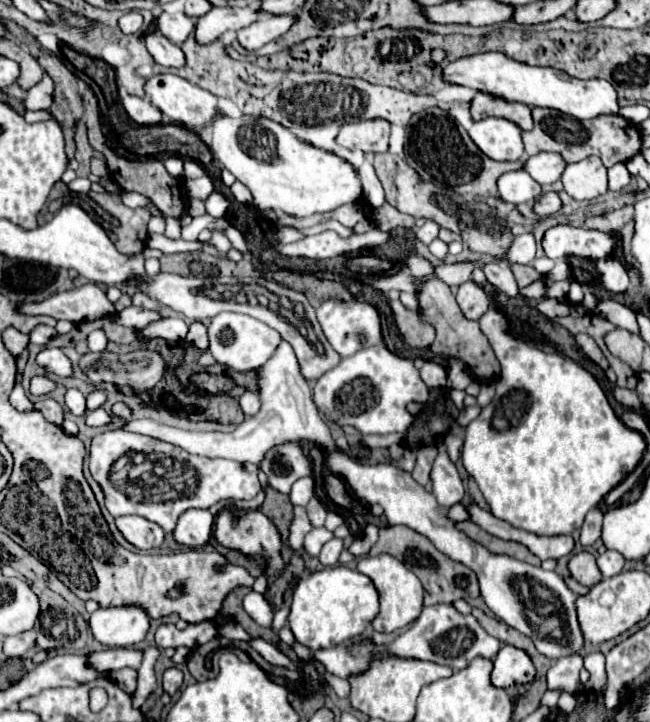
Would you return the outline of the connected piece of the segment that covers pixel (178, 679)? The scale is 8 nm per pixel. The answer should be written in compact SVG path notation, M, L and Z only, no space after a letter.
M168 668L166 672L164 672L164 680L162 680L162 686L164 686L164 692L166 694L176 694L178 692L178 688L182 686L182 672L178 670L178 668Z

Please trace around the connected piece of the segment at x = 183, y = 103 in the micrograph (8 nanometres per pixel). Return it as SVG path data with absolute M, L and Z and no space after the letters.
M156 74L156 76L148 78L144 84L144 94L162 114L166 114L170 118L172 124L206 128L212 124L212 118L216 114L220 114L218 100L214 94L210 94L208 90L202 90L200 86L196 86L176 74Z

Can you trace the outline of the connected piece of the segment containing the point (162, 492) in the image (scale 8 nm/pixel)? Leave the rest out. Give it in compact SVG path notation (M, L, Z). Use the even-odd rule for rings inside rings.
M106 430L92 438L90 472L94 480L100 484L106 496L106 508L114 518L126 514L138 514L144 516L146 520L156 522L166 532L172 532L176 528L176 518L180 518L184 510L210 508L218 500L250 500L262 490L258 480L258 468L254 464L240 464L224 458L194 456L168 442L160 442L156 438L144 438L142 434L134 434L126 430Z

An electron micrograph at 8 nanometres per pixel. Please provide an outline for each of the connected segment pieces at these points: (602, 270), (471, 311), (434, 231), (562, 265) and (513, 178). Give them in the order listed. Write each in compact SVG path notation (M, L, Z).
M612 256L596 262L598 274L600 274L600 278L602 278L602 286L604 286L606 290L612 290L612 292L626 292L626 288L628 288L628 284L630 284L628 274L624 272L622 264L620 264L620 268L618 268L616 264L608 266L608 260L610 260L610 262L616 262Z
M472 280L464 282L456 294L456 302L468 320L478 320L490 306L488 294Z
M426 222L422 228L418 228L418 238L424 242L424 244L430 244L440 232L440 226L436 222Z
M559 258L555 267L549 272L549 278L553 281L562 281L569 277L570 265L566 258Z
M524 170L502 174L496 184L498 184L500 196L510 204L522 204L528 200L536 200L542 194L540 184Z

